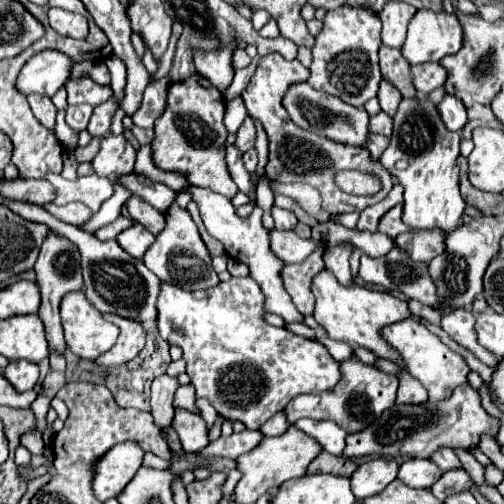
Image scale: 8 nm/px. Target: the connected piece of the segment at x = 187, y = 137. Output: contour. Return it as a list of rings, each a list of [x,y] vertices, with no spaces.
[[[196,74],[184,82],[174,82],[168,88],[168,106],[166,112],[154,124],[154,142],[152,142],[152,158],[154,164],[168,172],[184,174],[188,184],[210,188],[226,198],[234,198],[236,184],[230,178],[224,148],[228,130],[224,126],[224,96],[218,88],[214,88],[206,78]]]

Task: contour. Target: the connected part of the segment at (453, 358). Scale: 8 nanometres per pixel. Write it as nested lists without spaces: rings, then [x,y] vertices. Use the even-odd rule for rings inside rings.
[[[406,318],[406,320],[400,320],[396,324],[382,328],[380,334],[402,356],[410,376],[414,376],[416,380],[422,382],[422,386],[428,390],[428,394],[430,394],[430,398],[434,398],[434,402],[450,398],[452,396],[450,392],[466,382],[468,372],[470,372],[466,360],[460,354],[452,352],[446,344],[442,344],[442,340],[436,334],[432,334],[426,326]]]

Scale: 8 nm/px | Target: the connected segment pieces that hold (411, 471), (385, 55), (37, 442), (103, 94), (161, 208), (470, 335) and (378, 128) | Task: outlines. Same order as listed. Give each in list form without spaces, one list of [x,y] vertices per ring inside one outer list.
[[[406,460],[398,470],[398,478],[410,488],[432,488],[440,476],[442,470],[438,470],[430,460]]]
[[[382,46],[380,70],[382,70],[382,78],[388,80],[392,86],[396,86],[404,98],[416,98],[416,90],[412,86],[412,76],[410,76],[410,64],[402,58],[400,50]]]
[[[30,430],[22,436],[22,444],[30,450],[30,454],[42,454],[42,448],[44,448],[44,442],[42,442],[42,434],[36,430]]]
[[[80,76],[80,78],[72,78],[65,84],[67,90],[67,103],[70,106],[76,104],[90,104],[90,106],[100,106],[104,104],[108,98],[108,88],[110,86],[100,86],[98,82],[94,82],[92,78]]]
[[[130,174],[126,178],[122,178],[122,182],[132,190],[132,194],[138,194],[142,200],[146,200],[148,204],[152,204],[158,212],[166,214],[168,208],[172,206],[172,202],[176,200],[176,192],[170,190],[168,186],[164,184],[154,184],[154,182],[148,182],[146,178],[140,178],[136,174]]]
[[[460,308],[460,310],[454,310],[452,314],[442,316],[444,332],[448,332],[458,344],[462,344],[468,350],[472,350],[484,364],[496,368],[498,358],[494,358],[494,354],[486,354],[486,350],[482,350],[482,346],[478,346],[478,342],[476,342],[474,322],[476,322],[474,312],[466,310],[466,308]]]
[[[378,112],[376,116],[370,116],[370,130],[376,134],[392,136],[392,118],[386,112]]]

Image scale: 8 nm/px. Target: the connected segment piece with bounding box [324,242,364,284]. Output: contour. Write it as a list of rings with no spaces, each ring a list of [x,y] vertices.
[[[344,242],[344,244],[338,244],[336,248],[326,248],[324,252],[324,262],[326,262],[326,268],[338,278],[338,282],[342,284],[350,284],[350,282],[358,282],[358,284],[364,284],[360,282],[358,278],[354,278],[350,274],[350,254],[352,254],[352,244]]]

